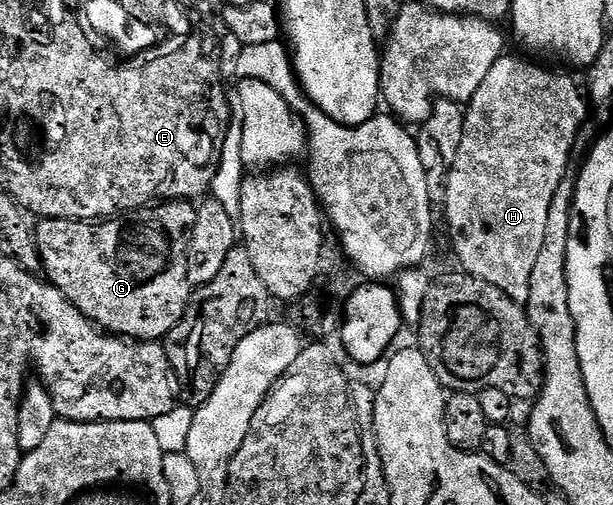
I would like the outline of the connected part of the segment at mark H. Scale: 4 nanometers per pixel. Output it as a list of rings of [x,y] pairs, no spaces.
[[[504,54],[497,62],[493,62],[493,70],[485,82],[481,82],[477,94],[466,105],[463,117],[463,133],[461,134],[461,150],[457,150],[457,158],[453,158],[451,172],[445,178],[447,184],[447,224],[451,227],[451,244],[455,247],[455,256],[459,259],[458,267],[471,276],[481,278],[497,286],[518,304],[526,305],[529,298],[529,278],[533,278],[533,265],[537,263],[537,257],[541,255],[541,245],[545,242],[545,225],[549,223],[549,206],[553,202],[553,194],[557,194],[557,186],[565,179],[563,172],[567,163],[571,160],[571,147],[579,136],[579,127],[587,116],[588,101],[579,93],[575,80],[571,76],[562,76],[559,72],[550,72],[542,63],[530,64],[519,56]]]

